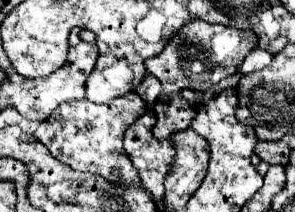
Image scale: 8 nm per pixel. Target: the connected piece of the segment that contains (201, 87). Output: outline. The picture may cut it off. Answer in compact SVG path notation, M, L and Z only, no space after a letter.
M191 20L181 36L173 38L169 46L157 56L145 62L149 74L161 82L161 96L177 94L183 88L205 92L215 86L219 80L233 76L241 70L245 56L257 46L257 36L249 30L237 30L221 24L207 24L203 20Z

